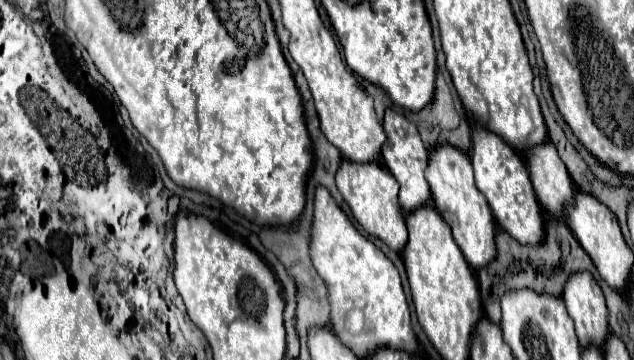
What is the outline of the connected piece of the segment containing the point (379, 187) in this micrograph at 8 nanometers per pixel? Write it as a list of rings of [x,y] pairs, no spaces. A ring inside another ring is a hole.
[[[344,159],[338,167],[336,183],[338,183],[338,191],[342,193],[344,201],[352,209],[356,221],[364,227],[366,233],[370,233],[372,237],[378,237],[394,251],[402,251],[406,247],[408,235],[406,235],[404,215],[398,205],[398,183],[380,163],[376,161],[352,163]]]

